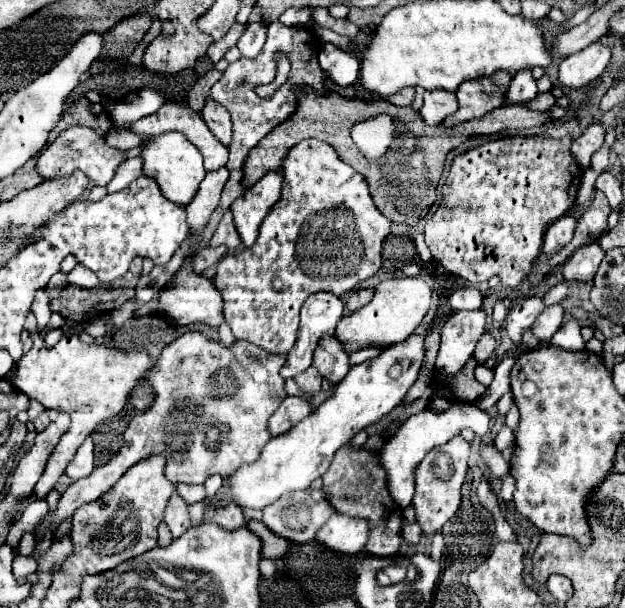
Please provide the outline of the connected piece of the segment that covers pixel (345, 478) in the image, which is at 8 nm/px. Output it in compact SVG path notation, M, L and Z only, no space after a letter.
M341 448L335 452L329 470L323 476L323 492L337 512L347 516L361 516L369 520L369 540L365 550L373 556L393 556L397 554L401 538L401 510L391 500L385 486L385 470L379 464L379 454L367 452L363 448Z

